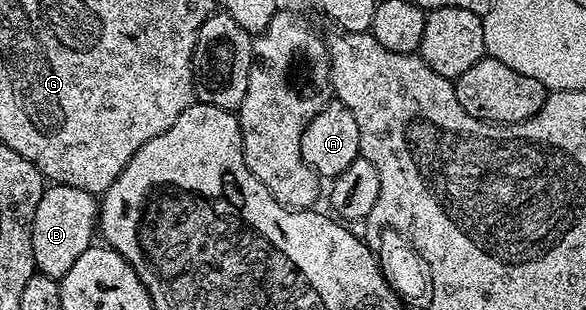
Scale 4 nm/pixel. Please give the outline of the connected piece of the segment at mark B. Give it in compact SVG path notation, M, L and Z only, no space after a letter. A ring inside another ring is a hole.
M52 184L45 187L42 202L38 202L38 206L34 210L34 262L36 263L36 271L57 278L66 275L70 266L74 266L74 262L78 262L78 258L82 258L85 250L93 247L92 235L95 237L97 232L98 200L93 193L78 190L74 186L66 186L65 184Z

